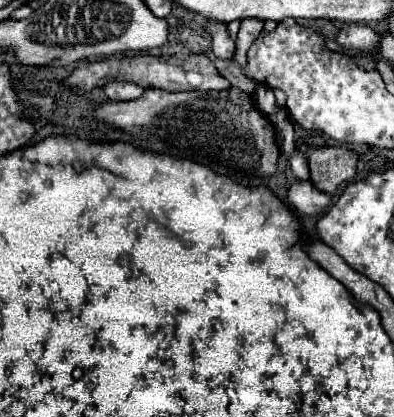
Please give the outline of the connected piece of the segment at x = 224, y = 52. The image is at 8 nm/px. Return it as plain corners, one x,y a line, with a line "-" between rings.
210,22
208,30
212,34
212,52
214,52
214,56
220,58
220,60
232,60
236,44
230,40
230,36
226,32
226,24
224,22

